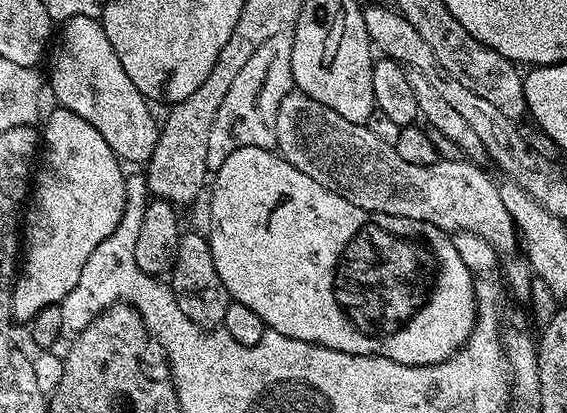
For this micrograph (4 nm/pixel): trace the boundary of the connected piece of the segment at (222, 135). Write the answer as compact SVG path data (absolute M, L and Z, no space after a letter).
M288 30L275 33L275 37L263 41L263 45L255 49L255 54L247 60L247 65L243 65L242 71L235 77L231 89L227 89L227 97L223 97L207 141L207 163L211 171L221 168L223 161L235 149L276 148L275 117L285 94L294 90L291 73L292 48L293 36Z

